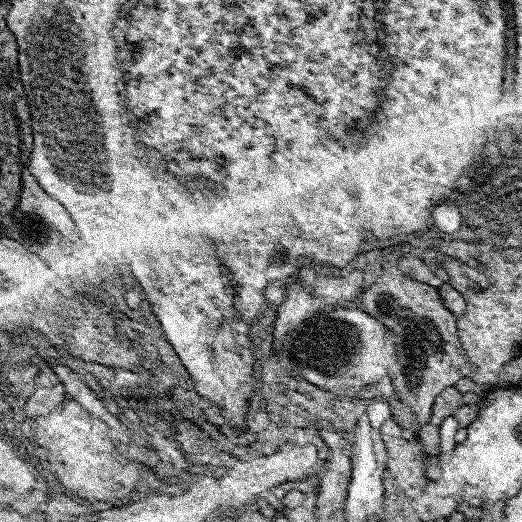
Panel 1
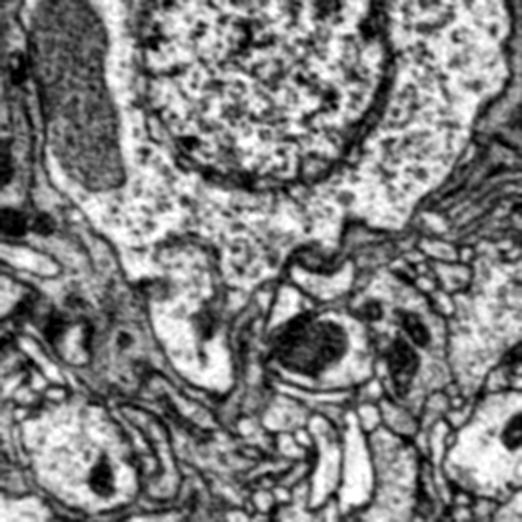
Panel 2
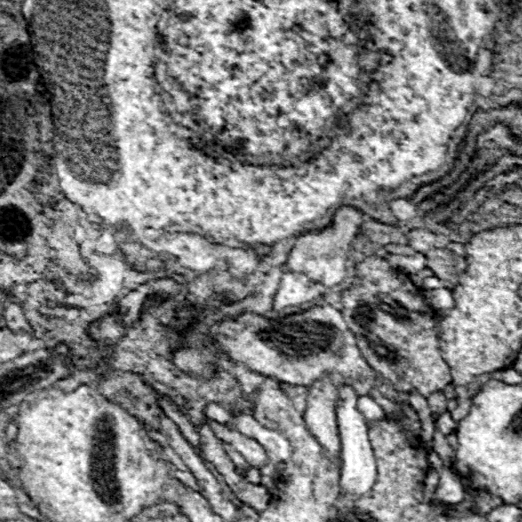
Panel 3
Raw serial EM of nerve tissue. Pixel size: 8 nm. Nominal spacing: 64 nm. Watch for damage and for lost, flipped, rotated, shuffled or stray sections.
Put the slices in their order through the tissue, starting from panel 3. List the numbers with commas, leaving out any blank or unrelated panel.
3, 2, 1

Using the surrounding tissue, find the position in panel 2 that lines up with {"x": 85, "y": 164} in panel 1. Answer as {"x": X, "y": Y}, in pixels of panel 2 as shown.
{"x": 95, "y": 160}

